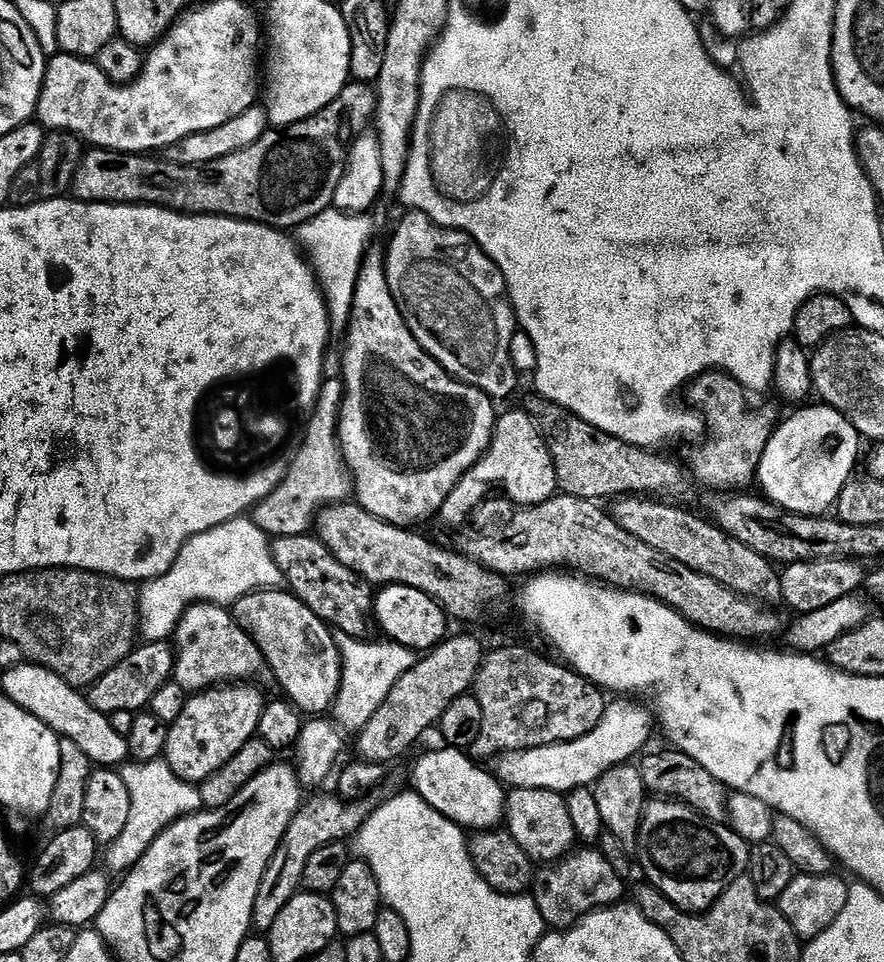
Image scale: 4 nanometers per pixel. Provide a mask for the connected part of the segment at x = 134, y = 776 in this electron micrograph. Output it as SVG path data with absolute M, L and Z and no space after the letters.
M159 760L144 764L128 762L119 769L119 774L131 794L130 821L105 852L106 862L112 869L126 872L145 856L146 850L169 825L183 816L201 811L203 804L199 789L180 780L167 761Z

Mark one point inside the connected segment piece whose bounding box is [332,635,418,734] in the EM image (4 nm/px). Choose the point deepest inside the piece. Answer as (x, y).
(369, 674)

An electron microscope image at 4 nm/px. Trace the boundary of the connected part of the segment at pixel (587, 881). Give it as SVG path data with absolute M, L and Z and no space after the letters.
M599 850L580 851L573 851L567 858L551 865L535 877L534 899L545 925L556 930L570 928L591 912L613 907L625 899L626 881L617 874L614 866L610 866L604 853Z

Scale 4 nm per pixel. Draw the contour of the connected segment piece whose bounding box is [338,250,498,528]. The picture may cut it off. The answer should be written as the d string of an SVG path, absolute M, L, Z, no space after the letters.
M369 251L363 260L363 268L360 269L360 278L357 282L355 300L352 306L352 317L346 329L348 335L348 345L344 348L344 360L348 363L347 383L356 384L356 389L352 392L352 405L339 417L338 440L344 454L344 460L348 463L348 469L355 480L354 494L358 499L361 508L365 508L370 514L374 514L379 520L385 520L387 524L397 524L399 528L412 528L420 526L423 520L435 517L441 506L446 502L446 498L458 486L458 482L467 472L473 468L479 460L483 459L488 448L492 445L493 436L496 433L496 422L498 419L498 408L492 397L487 396L482 390L474 386L464 384L458 378L449 374L438 361L432 357L414 338L414 334L408 329L408 324L404 321L404 314L396 296L388 285L388 270L385 267L385 253Z

